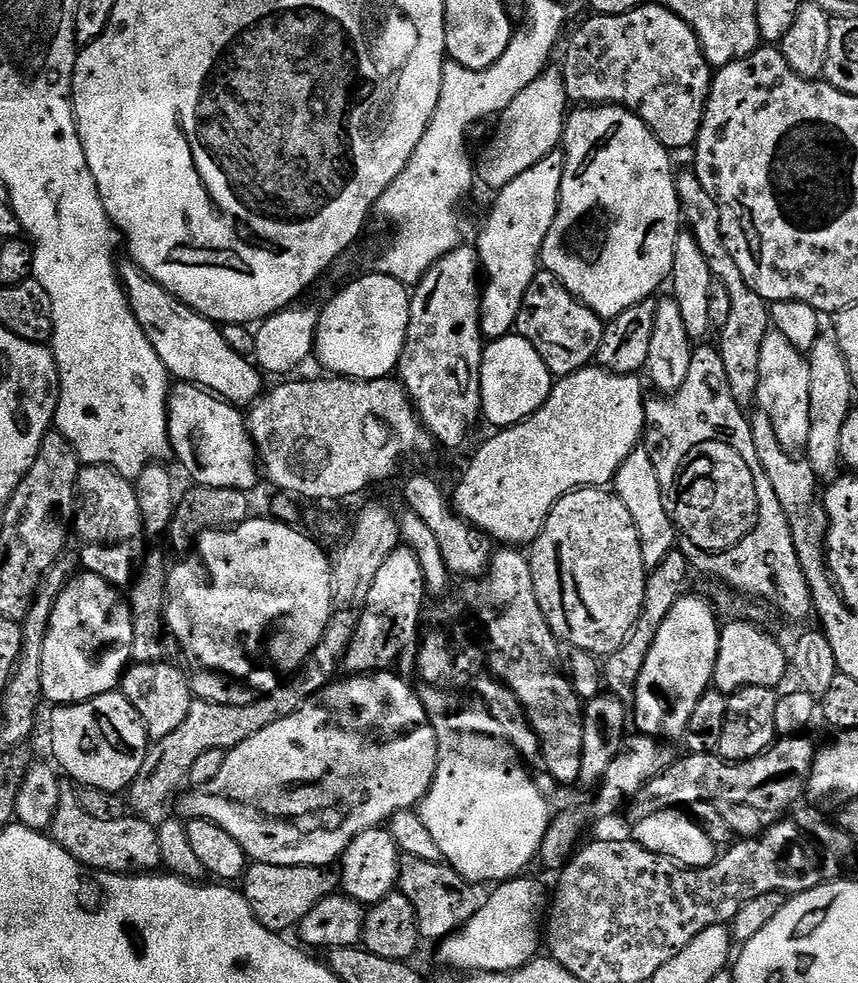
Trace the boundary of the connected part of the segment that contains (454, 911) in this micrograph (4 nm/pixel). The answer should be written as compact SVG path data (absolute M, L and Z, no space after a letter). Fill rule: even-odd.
M404 856L400 862L398 890L410 900L416 915L416 925L425 941L439 942L445 936L459 931L460 926L476 913L478 907L477 889L443 862L435 864L422 862L422 858Z

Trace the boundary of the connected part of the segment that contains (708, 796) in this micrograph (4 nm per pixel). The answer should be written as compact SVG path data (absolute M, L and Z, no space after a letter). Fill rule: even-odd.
M808 734L785 735L777 739L776 743L770 745L765 752L758 754L749 760L724 760L718 754L711 752L688 752L687 754L677 755L674 763L662 774L650 778L646 786L627 805L626 812L632 815L633 821L642 818L650 818L650 814L658 814L662 810L678 808L687 809L694 802L706 802L717 806L724 804L737 804L738 807L753 808L748 809L756 812L780 812L783 808L788 808L800 795L805 795L808 787L808 776L812 773L812 763L818 751L818 744L808 737Z

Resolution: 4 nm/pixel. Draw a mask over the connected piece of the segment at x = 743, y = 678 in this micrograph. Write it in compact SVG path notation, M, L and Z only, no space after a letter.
M736 618L721 627L718 658L712 675L712 683L719 692L731 694L750 686L776 690L783 682L784 675L789 675L789 653L770 633L763 632L760 626L747 618Z

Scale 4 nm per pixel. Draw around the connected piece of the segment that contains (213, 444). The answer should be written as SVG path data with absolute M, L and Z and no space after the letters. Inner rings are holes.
M177 381L168 393L168 440L177 459L197 486L251 493L260 479L255 444L239 407L199 385Z

